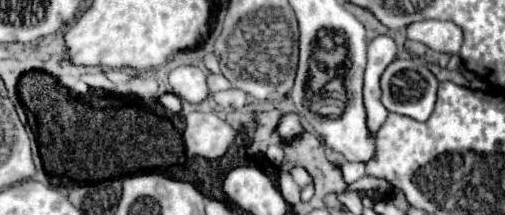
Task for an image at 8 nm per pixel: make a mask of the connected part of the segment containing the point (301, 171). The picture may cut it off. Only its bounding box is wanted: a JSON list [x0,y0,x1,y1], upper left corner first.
[290,166,314,188]

